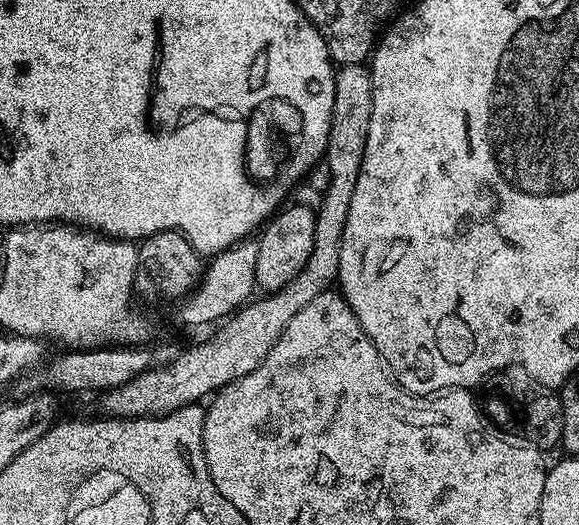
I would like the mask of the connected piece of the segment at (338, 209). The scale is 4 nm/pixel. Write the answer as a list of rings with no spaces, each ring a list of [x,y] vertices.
[[[363,63],[338,66],[334,76],[334,99],[332,100],[332,124],[328,128],[328,144],[324,155],[326,174],[330,179],[326,182],[326,191],[322,199],[316,202],[316,232],[312,236],[312,256],[308,256],[308,264],[300,268],[300,272],[284,288],[255,297],[245,306],[234,311],[217,327],[211,338],[190,346],[186,351],[175,353],[171,362],[163,366],[154,366],[148,372],[140,372],[128,384],[120,384],[101,395],[103,415],[112,418],[153,418],[160,414],[170,414],[181,406],[201,403],[207,396],[213,395],[229,382],[235,382],[240,376],[248,376],[264,360],[276,344],[276,340],[288,328],[288,320],[306,307],[320,292],[331,289],[338,280],[340,266],[340,236],[344,236],[344,224],[348,220],[348,204],[352,204],[352,192],[356,192],[356,180],[360,176],[360,164],[364,164],[364,144],[368,136],[368,120],[372,120],[372,80],[369,69]]]

